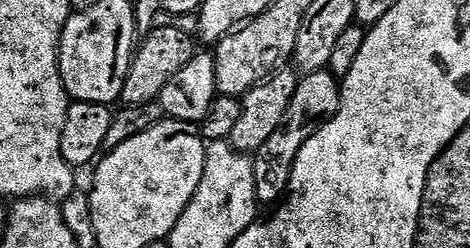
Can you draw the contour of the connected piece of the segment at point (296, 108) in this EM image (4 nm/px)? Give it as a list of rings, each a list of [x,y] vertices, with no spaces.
[[[328,69],[306,74],[298,81],[295,96],[291,96],[291,108],[287,108],[283,116],[283,124],[279,124],[271,140],[267,140],[267,144],[263,144],[263,148],[259,148],[253,158],[255,196],[262,207],[272,207],[284,199],[291,180],[291,168],[295,168],[295,156],[299,156],[299,148],[311,140],[313,133],[323,123],[333,119],[335,112],[339,112],[340,103],[341,83]]]

